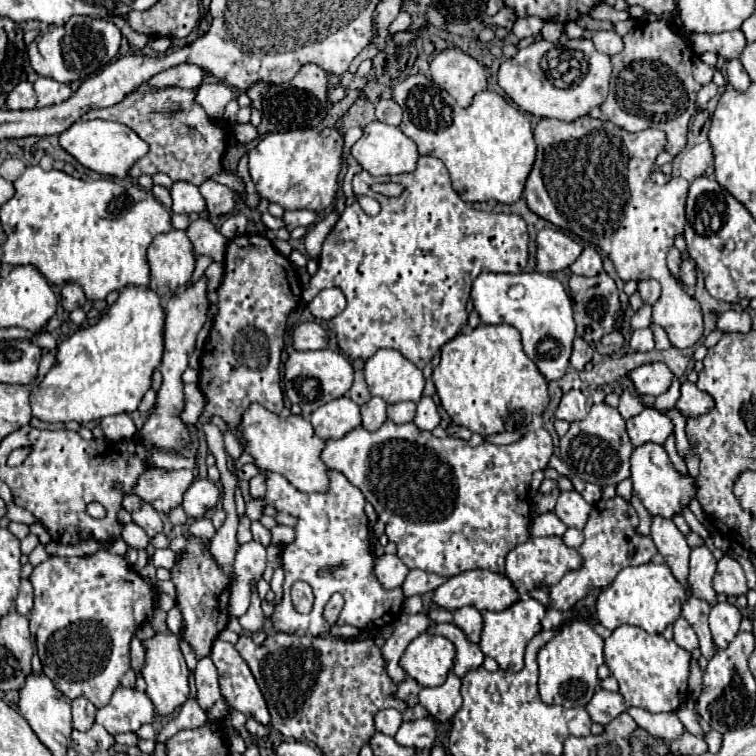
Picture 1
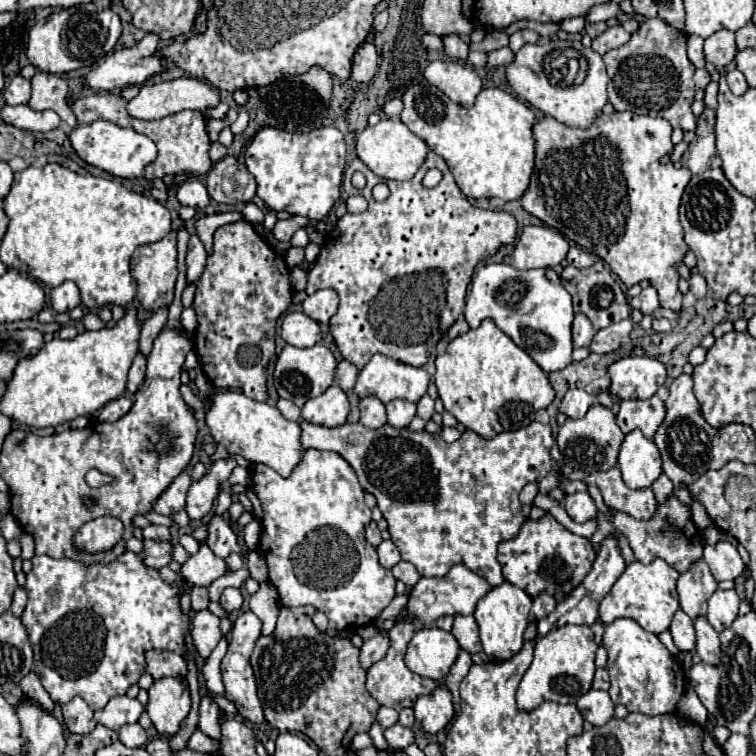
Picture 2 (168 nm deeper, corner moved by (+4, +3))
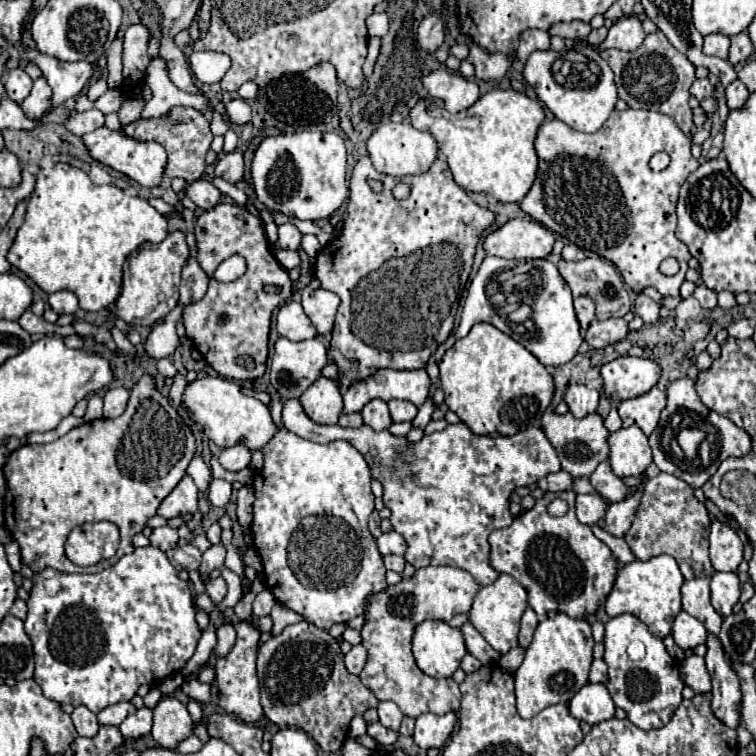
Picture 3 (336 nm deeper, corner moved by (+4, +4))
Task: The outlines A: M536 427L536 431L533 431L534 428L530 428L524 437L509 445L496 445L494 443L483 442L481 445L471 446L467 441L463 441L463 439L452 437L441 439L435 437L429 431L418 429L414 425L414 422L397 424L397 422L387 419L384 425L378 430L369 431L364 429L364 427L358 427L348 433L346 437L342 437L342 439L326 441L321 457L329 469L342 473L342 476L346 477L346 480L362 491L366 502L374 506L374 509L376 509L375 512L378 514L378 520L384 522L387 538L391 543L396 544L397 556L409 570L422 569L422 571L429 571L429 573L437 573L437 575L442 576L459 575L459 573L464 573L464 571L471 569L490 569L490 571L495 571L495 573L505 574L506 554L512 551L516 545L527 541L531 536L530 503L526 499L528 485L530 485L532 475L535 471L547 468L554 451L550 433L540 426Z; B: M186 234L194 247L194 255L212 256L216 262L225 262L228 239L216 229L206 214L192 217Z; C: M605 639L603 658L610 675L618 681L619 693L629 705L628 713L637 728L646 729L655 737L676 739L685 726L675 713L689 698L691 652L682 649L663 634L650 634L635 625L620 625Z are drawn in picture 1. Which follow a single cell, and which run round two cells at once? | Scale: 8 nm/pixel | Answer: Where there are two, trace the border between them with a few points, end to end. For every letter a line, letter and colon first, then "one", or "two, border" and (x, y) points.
A: one
B: one
C: two, border (629, 707), (636, 706), (650, 712), (674, 712)

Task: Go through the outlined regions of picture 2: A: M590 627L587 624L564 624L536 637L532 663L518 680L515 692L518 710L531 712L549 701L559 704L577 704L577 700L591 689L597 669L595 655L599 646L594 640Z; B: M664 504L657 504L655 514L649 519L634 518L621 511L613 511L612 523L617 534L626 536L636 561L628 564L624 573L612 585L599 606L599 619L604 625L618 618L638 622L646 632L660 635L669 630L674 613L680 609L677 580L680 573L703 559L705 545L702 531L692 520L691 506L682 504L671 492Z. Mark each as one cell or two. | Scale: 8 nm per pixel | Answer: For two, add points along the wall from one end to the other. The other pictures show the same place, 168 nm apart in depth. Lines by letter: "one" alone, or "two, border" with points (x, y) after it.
A: one
B: two, border (636, 561), (647, 564), (659, 557), (669, 563), (679, 573)

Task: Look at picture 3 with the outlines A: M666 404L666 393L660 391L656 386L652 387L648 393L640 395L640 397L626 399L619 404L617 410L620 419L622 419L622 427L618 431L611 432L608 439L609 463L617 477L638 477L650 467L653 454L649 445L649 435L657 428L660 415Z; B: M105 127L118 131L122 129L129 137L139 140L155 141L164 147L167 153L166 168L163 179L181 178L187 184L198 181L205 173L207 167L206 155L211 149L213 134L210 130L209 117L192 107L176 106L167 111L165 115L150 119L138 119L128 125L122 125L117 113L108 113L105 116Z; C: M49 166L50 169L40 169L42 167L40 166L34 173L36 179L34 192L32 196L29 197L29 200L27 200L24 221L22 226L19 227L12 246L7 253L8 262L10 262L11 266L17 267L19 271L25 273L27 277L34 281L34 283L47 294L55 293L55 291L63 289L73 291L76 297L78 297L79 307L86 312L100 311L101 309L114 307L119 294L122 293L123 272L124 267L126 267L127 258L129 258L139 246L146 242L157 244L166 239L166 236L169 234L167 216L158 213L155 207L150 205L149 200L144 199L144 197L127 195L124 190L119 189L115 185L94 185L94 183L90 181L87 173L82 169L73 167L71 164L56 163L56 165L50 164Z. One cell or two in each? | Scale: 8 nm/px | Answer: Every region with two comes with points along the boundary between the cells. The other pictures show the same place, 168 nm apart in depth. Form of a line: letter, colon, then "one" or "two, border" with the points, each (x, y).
A: two, border (622, 427), (635, 424), (648, 436)
B: one
C: one

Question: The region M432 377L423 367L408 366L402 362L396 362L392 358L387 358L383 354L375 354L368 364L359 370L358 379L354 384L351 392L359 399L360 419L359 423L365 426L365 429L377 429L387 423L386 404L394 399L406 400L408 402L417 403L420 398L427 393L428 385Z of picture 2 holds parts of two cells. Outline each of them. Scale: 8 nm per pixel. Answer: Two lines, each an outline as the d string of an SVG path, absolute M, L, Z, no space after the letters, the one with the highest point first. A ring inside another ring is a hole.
M375 354L368 364L359 370L358 379L356 379L351 392L358 396L359 400L374 397L385 405L394 399L417 403L427 393L431 380L432 377L423 367L408 366L402 362L396 362L392 358L387 358L383 354Z
M362 398L362 400L359 400L359 409L361 413L359 423L363 424L365 429L377 429L387 423L386 405L378 401L378 398Z

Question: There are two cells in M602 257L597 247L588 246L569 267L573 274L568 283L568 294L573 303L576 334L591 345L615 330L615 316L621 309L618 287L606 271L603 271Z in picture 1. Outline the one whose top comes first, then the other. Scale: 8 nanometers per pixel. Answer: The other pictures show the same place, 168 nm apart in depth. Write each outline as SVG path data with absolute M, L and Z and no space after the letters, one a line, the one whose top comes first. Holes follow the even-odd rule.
M588 246L584 248L582 254L572 265L570 271L575 276L594 277L603 271L603 261L601 252L595 246Z
M602 271L594 277L582 277L571 275L568 283L568 294L571 297L576 321L577 337L582 337L586 343L593 344L603 335L615 330L615 316L621 309L621 301L618 298L619 290L615 281Z

